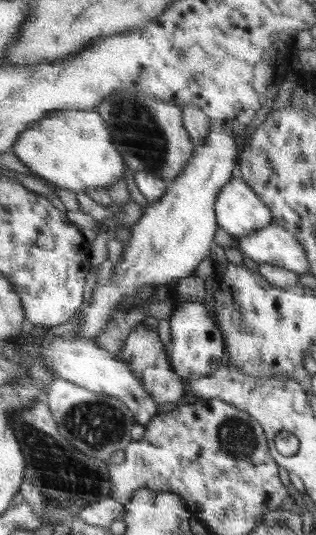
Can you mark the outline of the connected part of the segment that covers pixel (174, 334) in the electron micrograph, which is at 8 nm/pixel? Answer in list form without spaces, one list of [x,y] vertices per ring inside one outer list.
[[[179,299],[179,304],[171,315],[169,326],[171,364],[184,383],[211,375],[214,371],[219,370],[222,366],[222,356],[224,356],[224,340],[217,324],[208,315],[204,303],[183,302]]]

